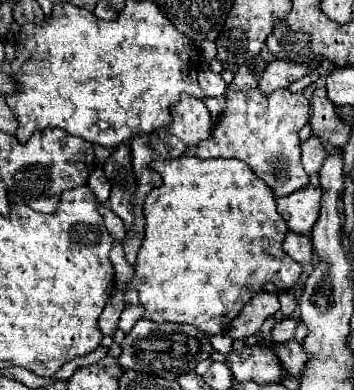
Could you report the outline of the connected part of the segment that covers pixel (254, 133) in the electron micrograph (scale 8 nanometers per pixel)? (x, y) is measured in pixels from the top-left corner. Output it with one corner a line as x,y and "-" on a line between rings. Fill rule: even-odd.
256,89
250,91
228,91
226,93
226,109
220,115
212,137
198,143
196,149
196,157
198,159
212,159
212,157
234,157
244,161
254,175
258,175
260,179
266,181
266,185
274,191
276,197
284,197
290,195
302,187
308,185
308,175
300,163
300,139
298,139
298,131
308,123
310,117
310,103
302,93
292,93
290,89
278,89
270,95
262,95

